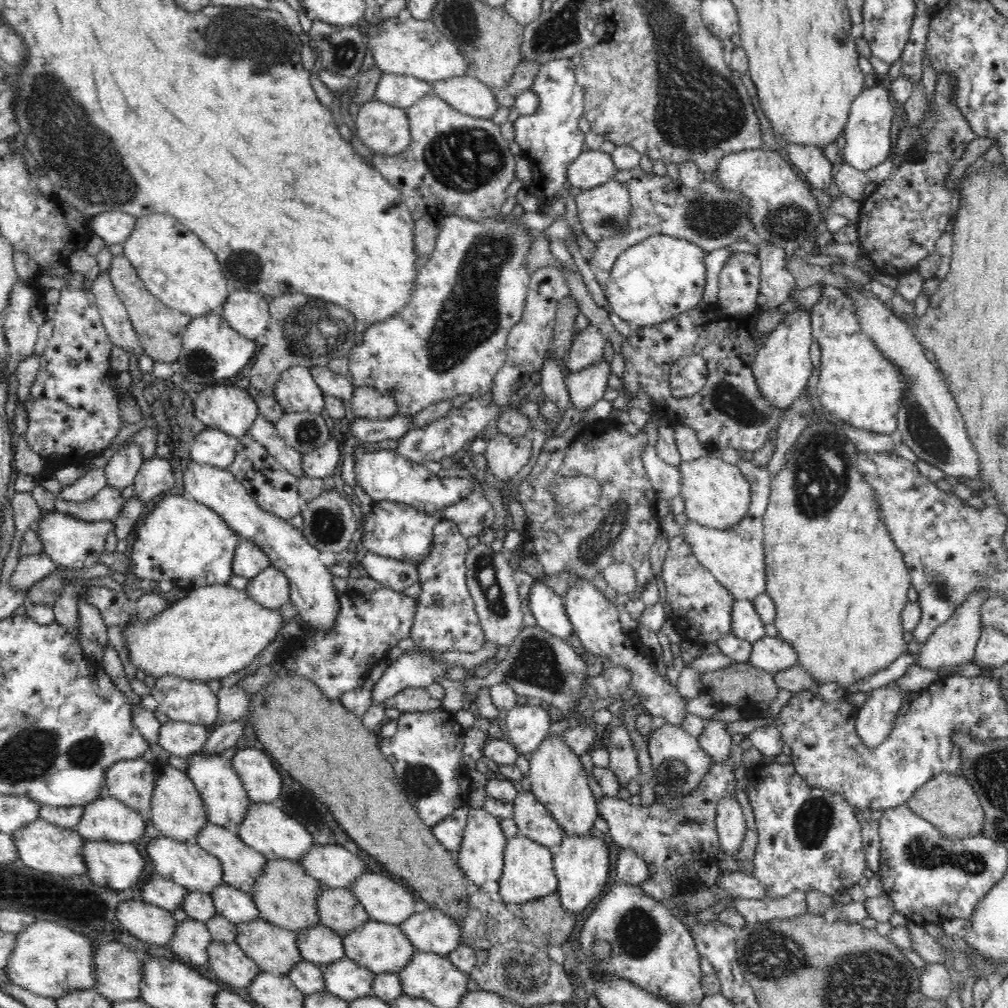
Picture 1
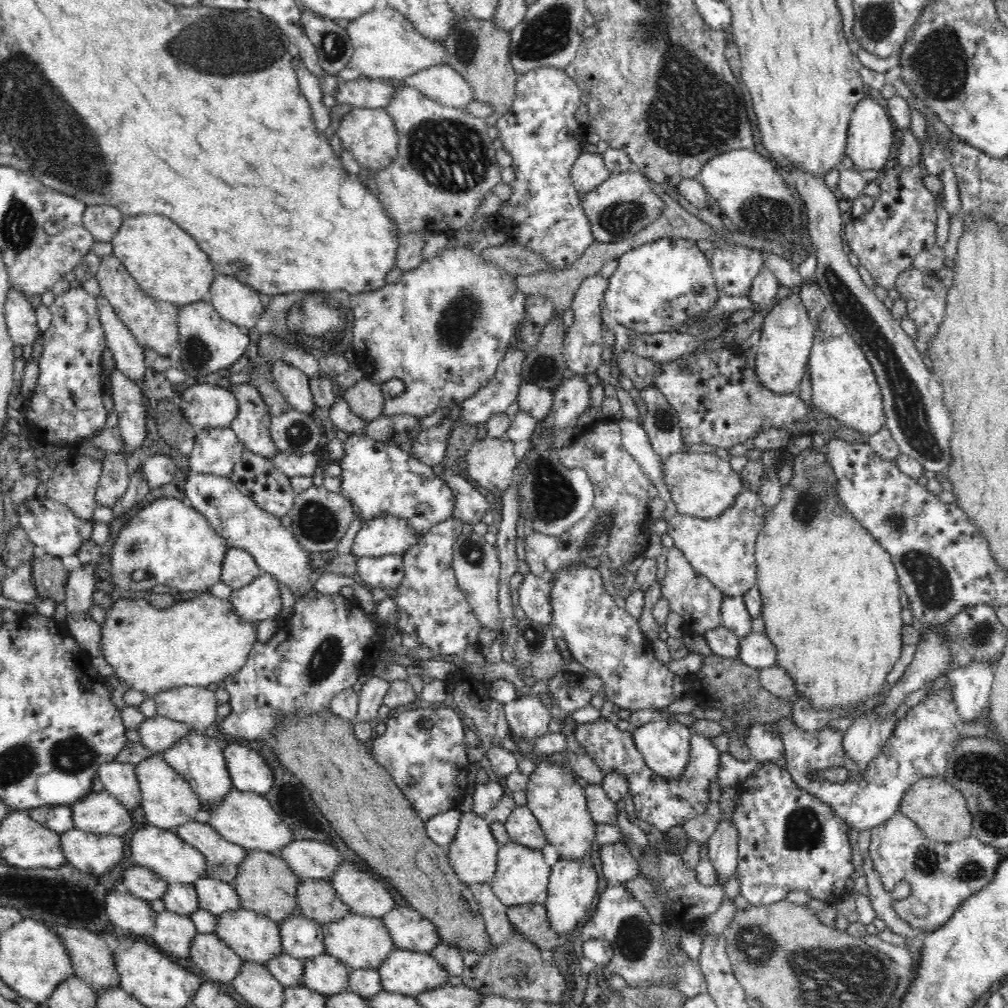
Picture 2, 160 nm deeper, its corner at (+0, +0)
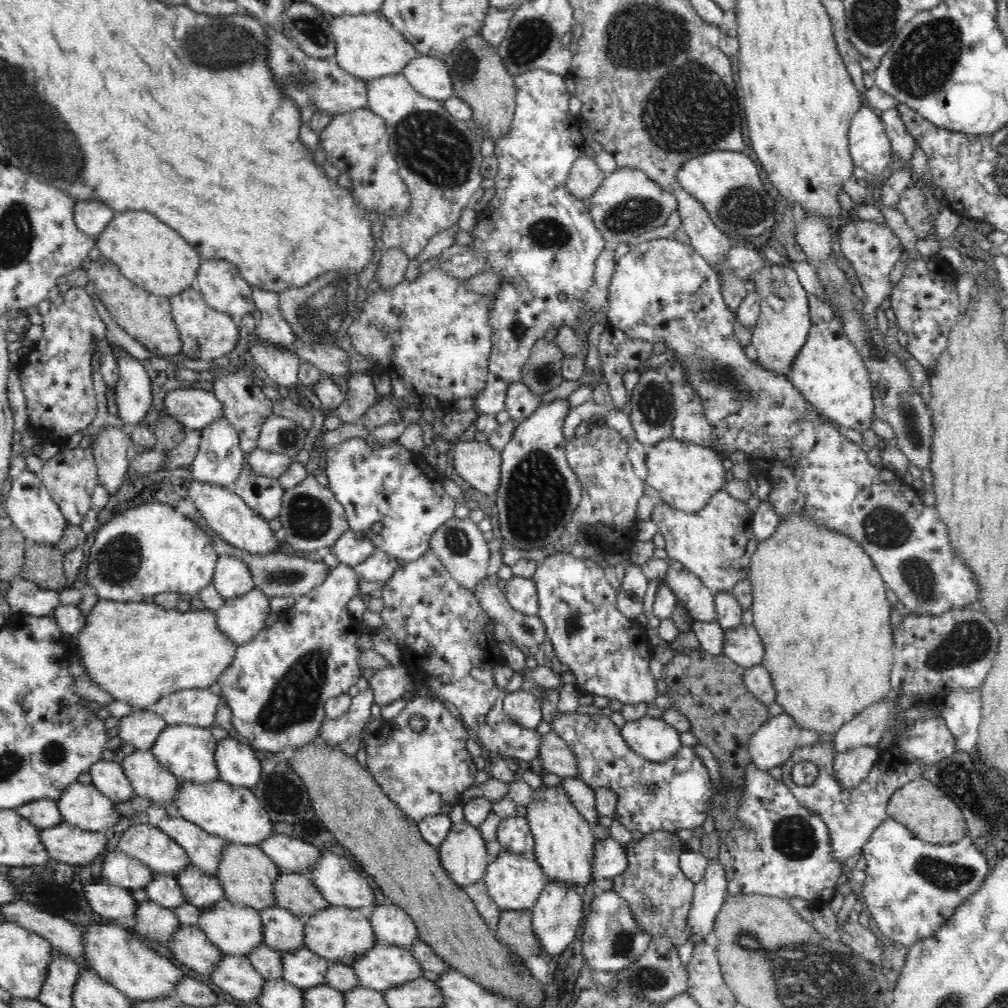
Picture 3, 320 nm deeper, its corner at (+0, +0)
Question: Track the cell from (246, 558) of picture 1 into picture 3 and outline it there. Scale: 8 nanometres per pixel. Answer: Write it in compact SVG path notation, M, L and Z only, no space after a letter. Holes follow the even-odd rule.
M228 555L218 557L212 583L224 601L240 598L255 588L250 569Z

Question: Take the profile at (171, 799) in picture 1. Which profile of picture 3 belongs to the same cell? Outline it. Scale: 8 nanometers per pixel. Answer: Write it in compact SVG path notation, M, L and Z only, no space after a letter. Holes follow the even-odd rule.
M135 749L121 763L136 795L159 806L168 806L178 790L178 779L154 757L151 749Z

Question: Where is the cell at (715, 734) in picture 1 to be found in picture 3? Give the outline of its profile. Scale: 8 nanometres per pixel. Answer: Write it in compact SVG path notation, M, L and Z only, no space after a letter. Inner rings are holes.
M600 708L595 714L580 714L580 712L560 713L549 721L550 730L554 731L568 745L574 753L577 763L578 775L576 778L584 781L590 788L596 790L600 787L608 787L616 793L618 802L612 820L618 821L626 830L638 830L644 834L657 830L676 832L679 828L694 830L696 827L706 826L707 813L709 812L708 800L712 796L711 777L706 766L700 758L697 758L694 749L681 745L680 750L672 758L662 763L653 762L641 757L634 752L622 738L621 730L610 721L608 714L610 708Z

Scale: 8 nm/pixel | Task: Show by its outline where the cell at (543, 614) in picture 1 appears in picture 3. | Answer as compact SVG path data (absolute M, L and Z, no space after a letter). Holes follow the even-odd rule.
M512 575L505 582L504 596L514 610L525 615L538 614L538 595L532 579Z

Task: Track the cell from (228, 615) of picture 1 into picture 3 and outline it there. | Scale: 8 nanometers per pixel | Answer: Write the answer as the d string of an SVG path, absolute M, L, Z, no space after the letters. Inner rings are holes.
M100 599L86 617L86 623L75 641L84 674L108 693L114 701L128 703L134 710L149 709L162 698L185 689L209 689L220 674L235 660L237 646L219 630L214 611L179 612L145 601L112 601Z

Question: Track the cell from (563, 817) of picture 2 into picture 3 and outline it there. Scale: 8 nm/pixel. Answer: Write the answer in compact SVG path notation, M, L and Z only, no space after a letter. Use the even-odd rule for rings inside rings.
M545 786L537 789L532 802L527 806L528 826L534 837L533 858L546 873L548 882L562 883L582 890L592 880L594 844L596 837L586 819L576 811L562 787Z

